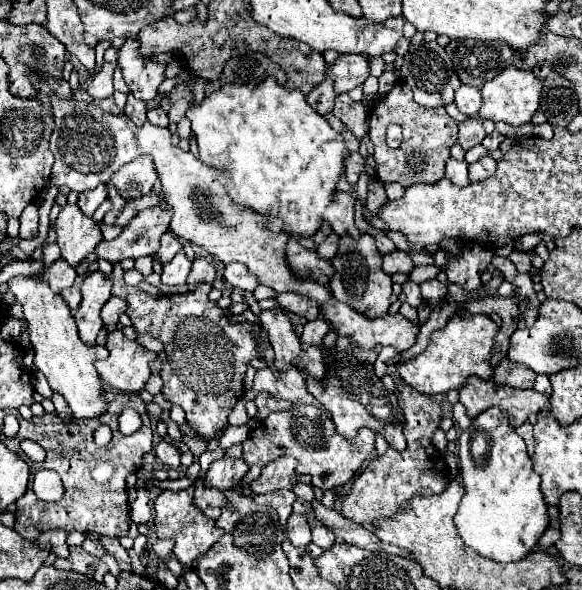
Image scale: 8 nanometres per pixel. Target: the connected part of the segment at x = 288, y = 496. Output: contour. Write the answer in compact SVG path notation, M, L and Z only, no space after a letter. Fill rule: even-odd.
M279 490L279 492L269 492L269 494L253 494L251 491L250 495L257 504L267 504L267 506L275 508L281 518L281 524L285 528L287 518L291 516L291 504L295 502L295 494L291 490Z

